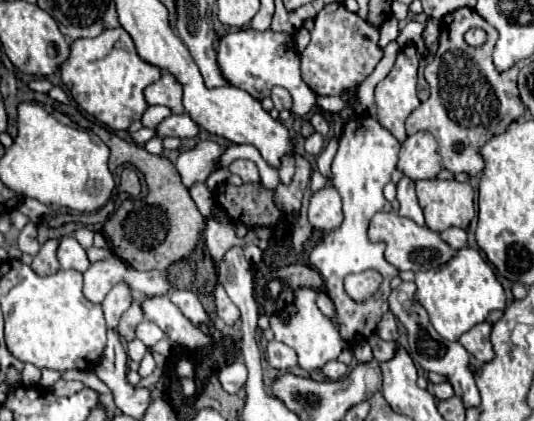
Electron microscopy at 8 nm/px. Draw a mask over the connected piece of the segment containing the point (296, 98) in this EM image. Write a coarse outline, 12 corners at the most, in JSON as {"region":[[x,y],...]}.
{"region":[[239,29],[217,49],[225,79],[255,99],[289,89],[293,113],[315,93],[287,33]]}

